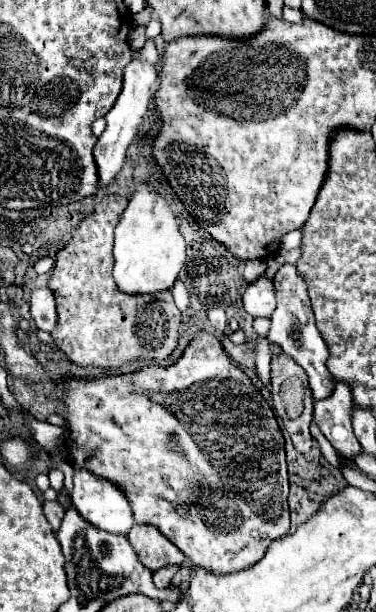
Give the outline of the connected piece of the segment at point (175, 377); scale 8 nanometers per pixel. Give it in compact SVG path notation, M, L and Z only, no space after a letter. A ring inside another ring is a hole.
M199 331L193 341L187 345L183 355L167 367L161 365L149 365L135 373L125 375L109 375L109 377L97 377L97 379L77 379L67 377L61 381L63 385L63 405L65 405L65 423L69 429L67 449L71 457L73 469L87 469L93 475L107 479L115 483L127 497L133 519L139 525L153 525L157 527L171 543L175 543L197 567L209 569L209 571L241 571L243 567L251 567L251 563L257 563L265 555L265 547L269 547L271 541L287 535L289 531L289 505L287 505L287 493L289 493L289 481L287 481L287 463L285 463L285 439L277 425L275 413L263 399L261 391L251 383L251 379L231 361L227 351L223 349L221 341L211 335L209 331ZM153 397L161 397L159 403L153 401ZM83 453L91 453L85 459L83 465Z

